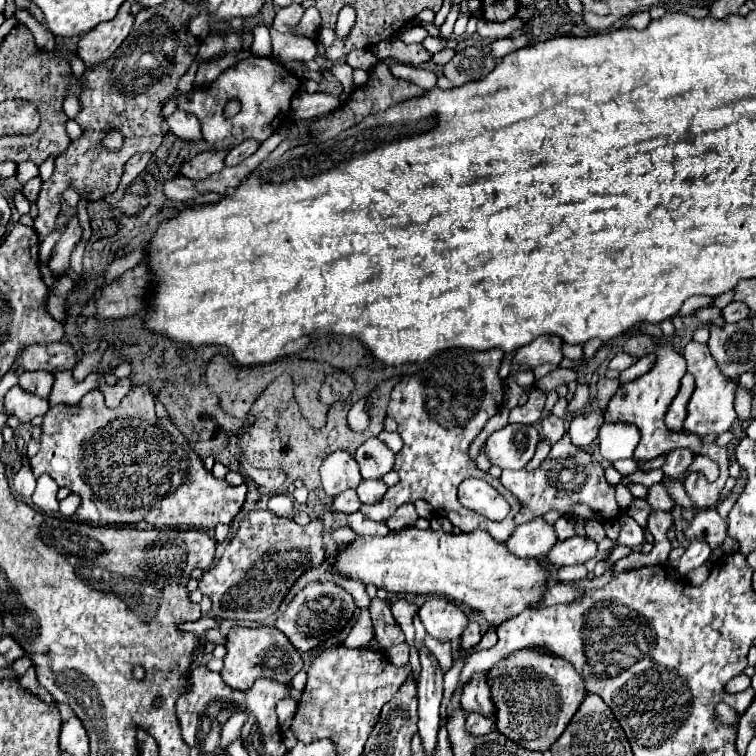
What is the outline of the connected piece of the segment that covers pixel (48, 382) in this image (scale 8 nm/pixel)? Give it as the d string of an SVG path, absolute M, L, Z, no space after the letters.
M22 372L18 386L30 390L40 398L48 398L54 384L54 376L50 372Z

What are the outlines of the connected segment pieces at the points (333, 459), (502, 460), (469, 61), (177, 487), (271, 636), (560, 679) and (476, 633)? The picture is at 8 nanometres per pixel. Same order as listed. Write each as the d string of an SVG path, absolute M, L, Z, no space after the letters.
M332 452L320 466L322 486L328 496L336 496L348 488L356 488L362 480L358 464L348 452Z
M508 424L488 436L484 452L494 466L522 470L526 462L534 456L540 436L536 426Z
M464 48L454 54L454 58L444 66L444 76L454 84L462 86L470 80L480 80L490 74L496 60L478 48Z
M146 386L132 388L114 410L104 404L104 394L100 390L90 390L76 406L52 406L44 414L40 452L30 458L30 464L36 478L48 474L56 484L70 486L70 490L82 500L76 516L82 522L98 526L146 522L154 528L214 530L216 524L230 524L246 500L246 484L230 486L226 480L216 480L204 470L202 460L190 450L184 434L168 418L156 418L154 398Z
M258 626L258 628L232 628L226 634L226 656L224 668L220 676L224 682L236 690L246 690L258 678L272 678L282 684L290 684L290 680L302 670L302 658L296 648L288 642L288 638L272 628L272 626Z
M520 648L488 670L496 730L526 750L548 750L578 710L586 688L570 662L538 648Z
M470 622L468 624L468 628L464 630L464 634L462 634L462 648L472 648L472 646L476 646L478 642L480 642L480 638L482 638L482 634L480 634L480 626L478 626L478 622Z

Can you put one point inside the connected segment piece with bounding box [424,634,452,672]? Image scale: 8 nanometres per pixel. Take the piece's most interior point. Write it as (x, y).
(442, 651)

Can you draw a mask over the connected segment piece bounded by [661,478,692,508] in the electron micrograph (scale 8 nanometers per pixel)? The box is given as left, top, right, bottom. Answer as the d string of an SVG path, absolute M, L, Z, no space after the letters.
M663 478L661 484L666 488L673 500L678 500L678 502L680 502L682 508L692 508L692 502L690 502L690 498L686 496L681 481L672 481Z

